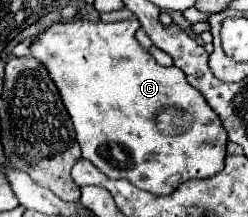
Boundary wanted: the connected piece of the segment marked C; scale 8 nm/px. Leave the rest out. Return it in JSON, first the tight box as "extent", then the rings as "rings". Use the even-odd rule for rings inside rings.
{"extent":[33,17,227,195],"rings":[[[135,17],[115,23],[101,21],[65,21],[55,23],[43,31],[33,43],[33,57],[47,65],[51,79],[55,81],[63,103],[75,125],[77,141],[81,145],[83,157],[91,161],[101,173],[109,179],[127,179],[135,187],[149,191],[153,195],[169,195],[179,185],[191,179],[207,179],[219,173],[225,167],[225,147],[227,131],[221,125],[221,119],[207,105],[205,97],[187,83],[179,67],[159,65],[149,51],[145,51],[137,39],[135,31],[139,21]],[[165,107],[177,107],[191,113],[193,123],[183,135],[163,135],[157,129],[157,113]]]}

